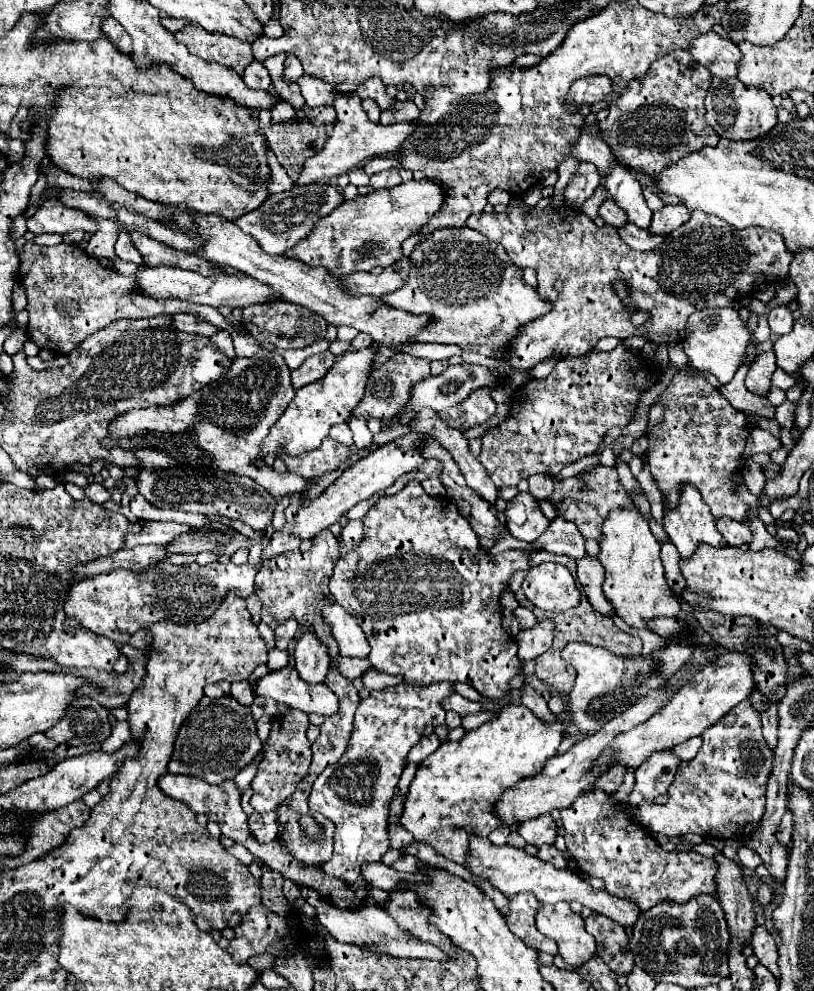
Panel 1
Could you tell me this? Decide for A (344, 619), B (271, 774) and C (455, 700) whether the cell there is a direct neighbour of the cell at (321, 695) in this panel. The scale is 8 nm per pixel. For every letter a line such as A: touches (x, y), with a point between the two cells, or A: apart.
A: apart
B: touches (300, 710)
C: apart

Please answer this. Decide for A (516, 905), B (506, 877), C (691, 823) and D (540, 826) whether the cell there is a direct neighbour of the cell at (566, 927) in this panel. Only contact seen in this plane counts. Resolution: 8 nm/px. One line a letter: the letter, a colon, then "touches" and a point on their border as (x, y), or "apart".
A: touches (543, 933)
B: touches (554, 903)
C: apart
D: apart

